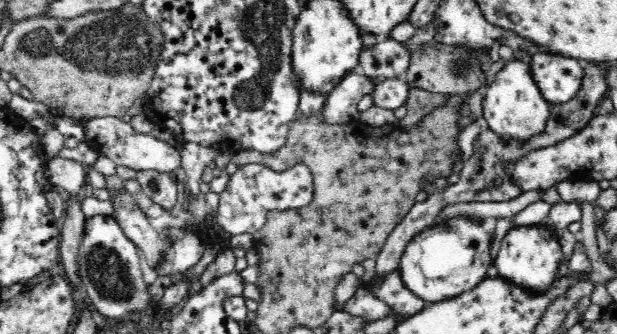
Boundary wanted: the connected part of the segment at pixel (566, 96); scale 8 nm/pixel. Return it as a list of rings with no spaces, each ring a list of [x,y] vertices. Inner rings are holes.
[[[541,51],[528,64],[534,84],[550,105],[569,102],[581,91],[583,68],[576,59]]]

